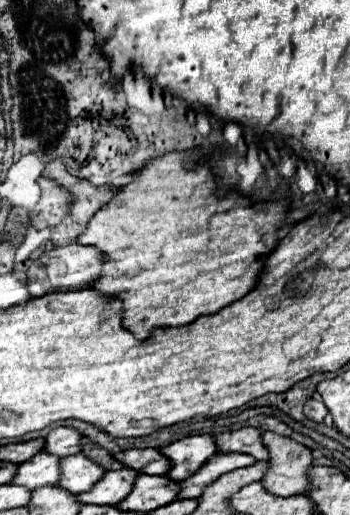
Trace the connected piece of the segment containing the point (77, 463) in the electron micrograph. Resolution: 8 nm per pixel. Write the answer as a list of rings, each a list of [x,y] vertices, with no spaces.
[[[78,452],[70,458],[62,458],[62,482],[58,482],[58,486],[70,494],[80,494],[90,490],[102,474],[104,470],[98,464]]]

